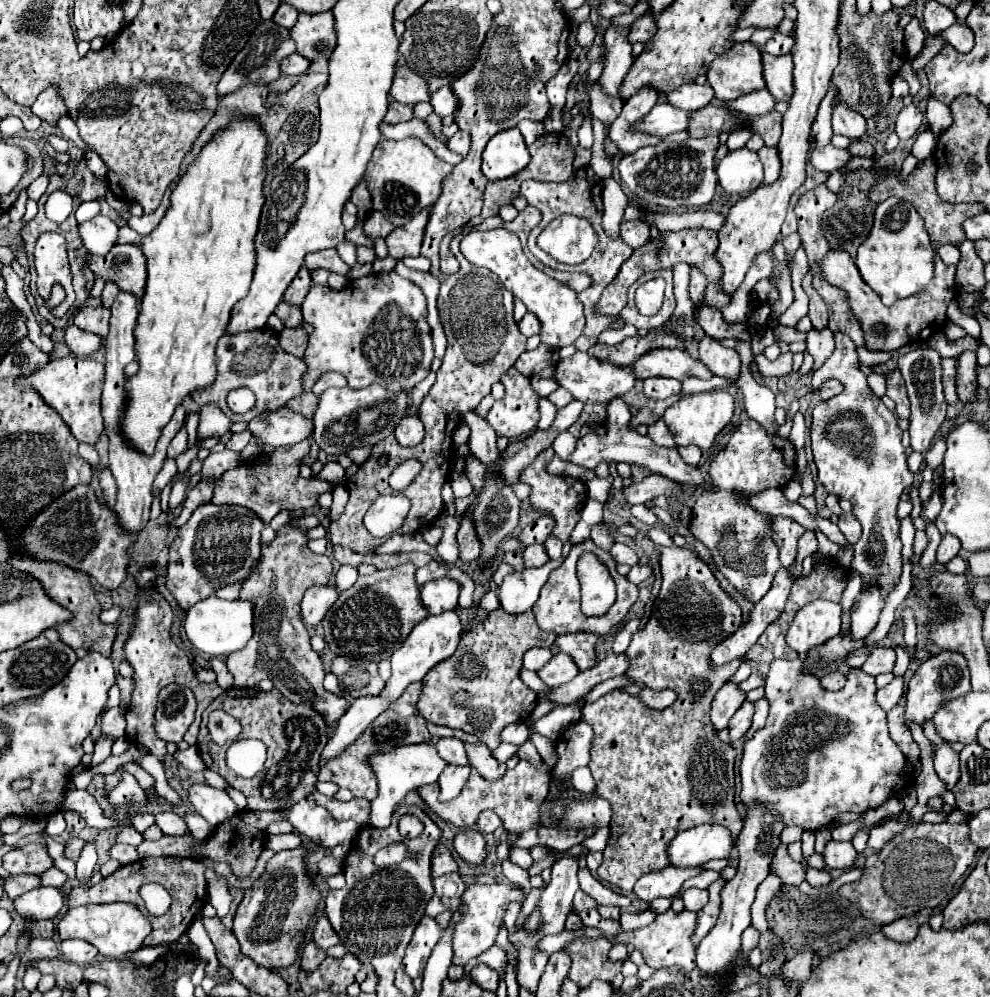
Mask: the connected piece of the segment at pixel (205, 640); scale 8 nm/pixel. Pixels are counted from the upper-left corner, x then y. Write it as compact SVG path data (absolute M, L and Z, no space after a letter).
M210 596L206 600L200 600L186 612L184 632L198 652L204 652L208 656L228 656L244 648L252 638L252 632L254 632L252 616L254 612L250 602L244 602L244 600L230 602L230 600L220 600L216 596Z

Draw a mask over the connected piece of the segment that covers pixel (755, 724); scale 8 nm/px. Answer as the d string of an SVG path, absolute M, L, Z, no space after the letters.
M765 697L759 699L754 703L754 708L755 708L755 712L754 712L752 724L744 737L745 741L752 738L752 736L754 736L754 734L758 730L760 730L760 728L764 727L769 711L768 700Z

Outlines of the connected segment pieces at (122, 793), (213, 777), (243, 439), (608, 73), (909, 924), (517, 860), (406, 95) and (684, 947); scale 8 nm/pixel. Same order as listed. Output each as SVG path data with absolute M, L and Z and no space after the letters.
M126 772L126 774L122 774L120 782L112 788L112 792L110 792L108 798L110 798L110 802L112 802L114 806L124 806L124 804L136 804L136 802L146 800L146 794L144 794L144 790L138 786L136 778Z
M206 770L206 772L204 772L204 778L206 778L206 782L208 782L210 786L214 786L214 788L218 788L218 790L228 790L228 786L230 786L220 774L216 774L216 772L212 772L212 770Z
M244 430L244 432L240 432L240 434L234 434L234 436L226 442L226 448L234 450L234 452L242 452L250 440L252 440L252 434L250 434L248 430Z
M608 26L606 34L604 34L604 42L608 46L608 56L606 56L606 68L600 76L600 84L612 96L618 96L620 82L624 80L624 76L628 74L628 70L634 62L632 46L628 44L626 36L628 36L628 28L622 28L622 26Z
M900 918L890 924L884 924L882 932L890 940L896 940L896 942L912 942L918 934L918 928L920 928L920 924L916 918Z
M514 848L514 850L510 852L510 860L512 860L514 864L518 864L520 868L524 868L524 870L528 870L528 866L532 866L532 856L530 856L530 852L524 850L524 848Z
M396 66L390 96L402 104L418 104L428 102L430 94L426 82L420 76L416 76L416 72L412 72L406 66Z
M596 908L592 910L584 910L578 912L582 924L598 928L602 932L604 938L608 938L612 944L632 944L636 950L642 952L644 962L652 968L668 968L672 964L678 964L684 968L684 972L692 972L696 968L696 946L692 944L690 936L696 928L696 912L674 912L674 910L666 910L664 914L658 914L656 920L640 930L630 930L630 932L620 932L620 924L616 920L604 920Z

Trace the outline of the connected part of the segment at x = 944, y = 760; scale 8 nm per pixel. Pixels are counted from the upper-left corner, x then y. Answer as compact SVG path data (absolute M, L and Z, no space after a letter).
M928 724L928 728L924 728L926 738L936 746L934 752L934 768L938 772L938 776L948 784L948 790L954 788L956 780L960 778L960 760L958 760L958 752L954 752L950 748L950 744L938 736L934 724Z

